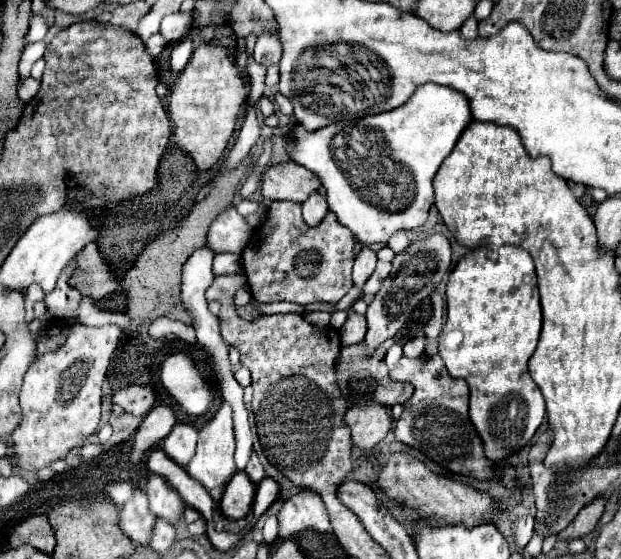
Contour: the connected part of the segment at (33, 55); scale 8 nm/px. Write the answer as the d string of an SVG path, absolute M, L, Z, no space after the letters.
M37 41L26 45L26 49L24 49L24 53L22 53L22 59L20 59L18 66L20 79L25 79L25 77L30 75L34 61L43 58L45 50L46 43L44 41Z

